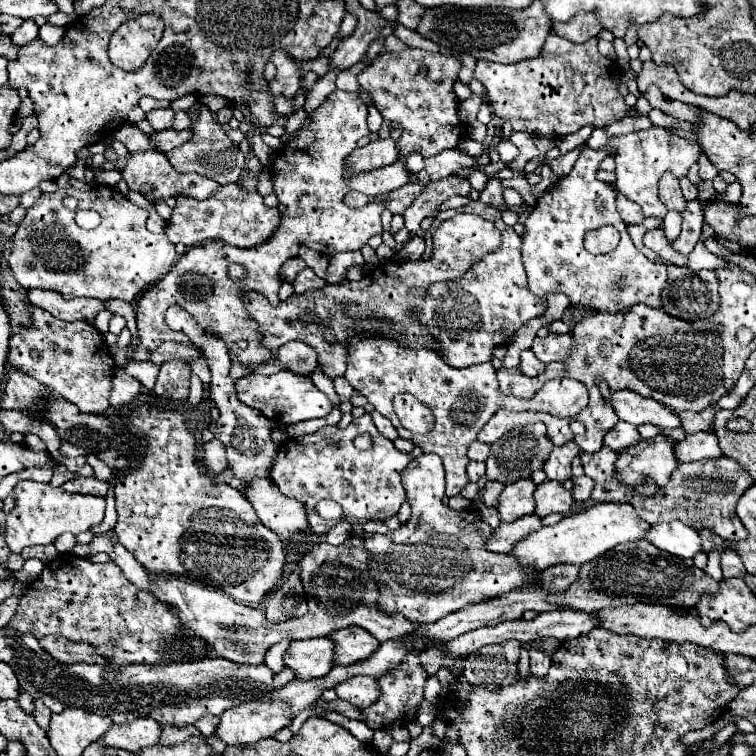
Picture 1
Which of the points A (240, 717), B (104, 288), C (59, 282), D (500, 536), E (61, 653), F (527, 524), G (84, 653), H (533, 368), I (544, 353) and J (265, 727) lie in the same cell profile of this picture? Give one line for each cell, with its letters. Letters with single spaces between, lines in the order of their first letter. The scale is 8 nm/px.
A J
B C
D F
E G
H
I

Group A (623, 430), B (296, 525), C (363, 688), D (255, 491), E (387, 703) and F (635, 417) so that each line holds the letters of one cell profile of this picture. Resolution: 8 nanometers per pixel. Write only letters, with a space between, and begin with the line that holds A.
A
B D
C
E
F

